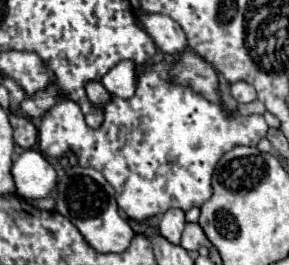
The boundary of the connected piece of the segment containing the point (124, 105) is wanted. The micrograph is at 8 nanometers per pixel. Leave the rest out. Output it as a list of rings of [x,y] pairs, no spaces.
[[[164,60],[142,66],[136,94],[128,100],[112,94],[104,104],[104,122],[96,130],[86,124],[80,104],[72,102],[72,98],[68,98],[64,92],[60,92],[58,104],[44,112],[38,126],[38,146],[46,158],[62,158],[66,152],[72,152],[80,166],[90,166],[102,172],[116,190],[120,210],[126,214],[126,218],[140,224],[154,216],[162,216],[170,208],[180,208],[184,212],[190,208],[200,208],[212,196],[212,174],[218,160],[236,146],[258,146],[258,142],[268,134],[264,116],[238,114],[238,110],[228,110],[224,104],[210,102],[190,86],[174,82],[170,70],[172,64]]]

